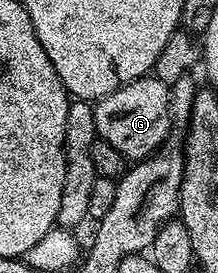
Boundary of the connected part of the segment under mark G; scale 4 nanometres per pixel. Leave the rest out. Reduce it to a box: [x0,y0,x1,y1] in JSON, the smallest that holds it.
[94,74,173,162]

